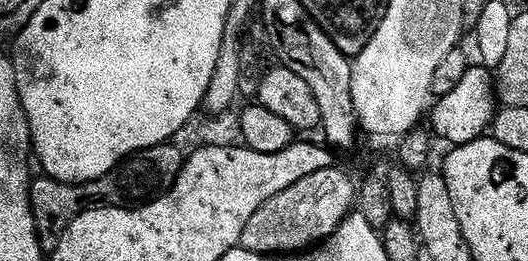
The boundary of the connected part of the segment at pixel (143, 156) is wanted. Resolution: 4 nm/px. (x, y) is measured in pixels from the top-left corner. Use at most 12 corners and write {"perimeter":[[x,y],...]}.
{"perimeter":[[176,142],[128,155],[90,183],[29,185],[37,234],[56,241],[93,207],[140,207],[185,167]]}

